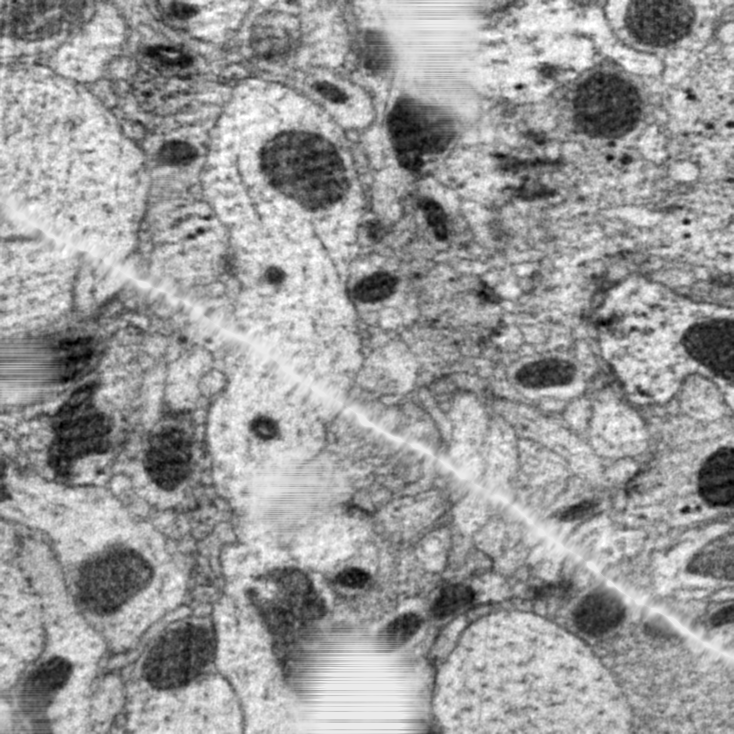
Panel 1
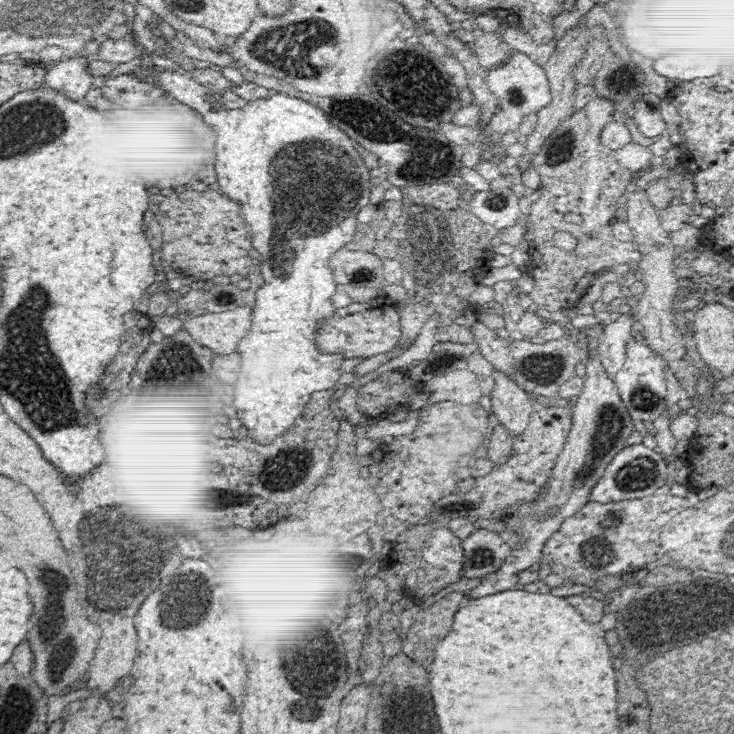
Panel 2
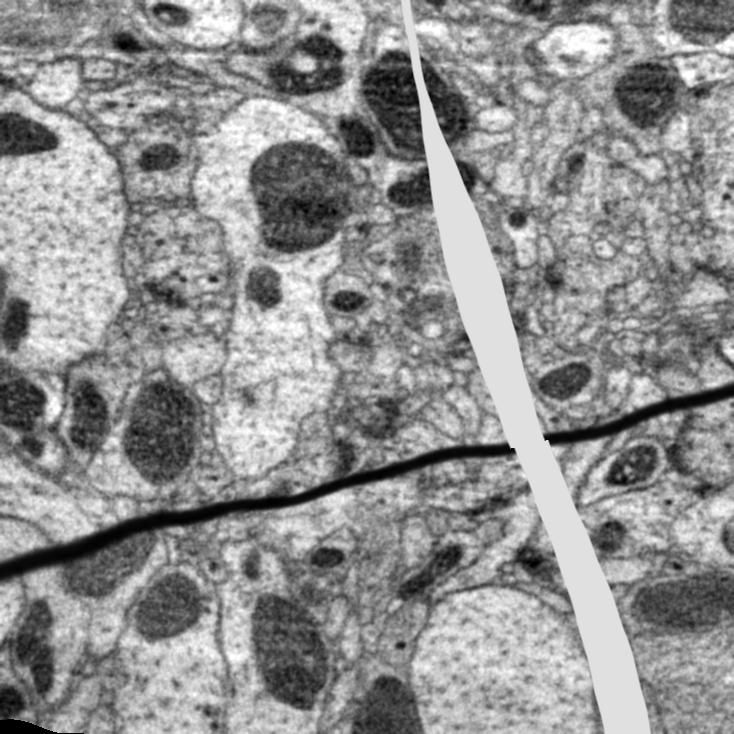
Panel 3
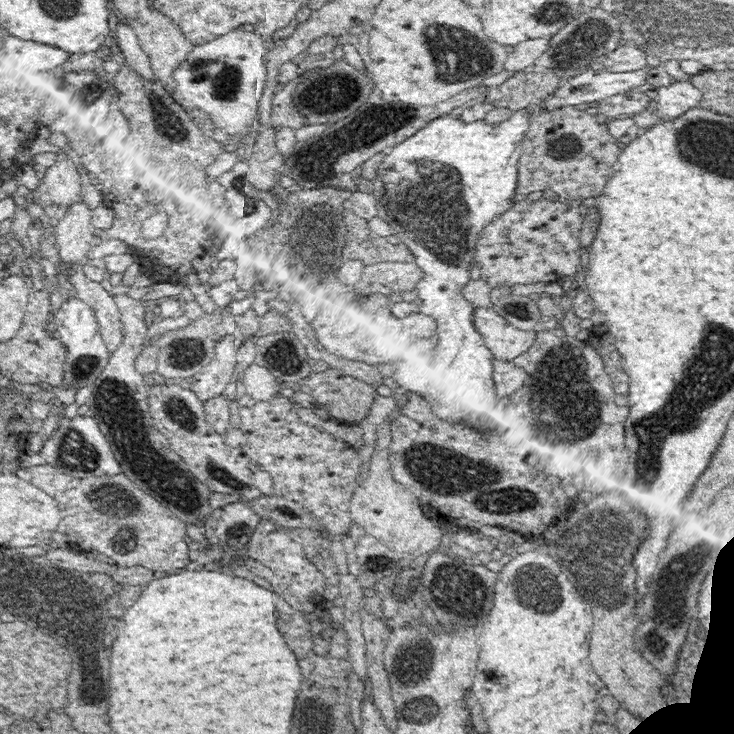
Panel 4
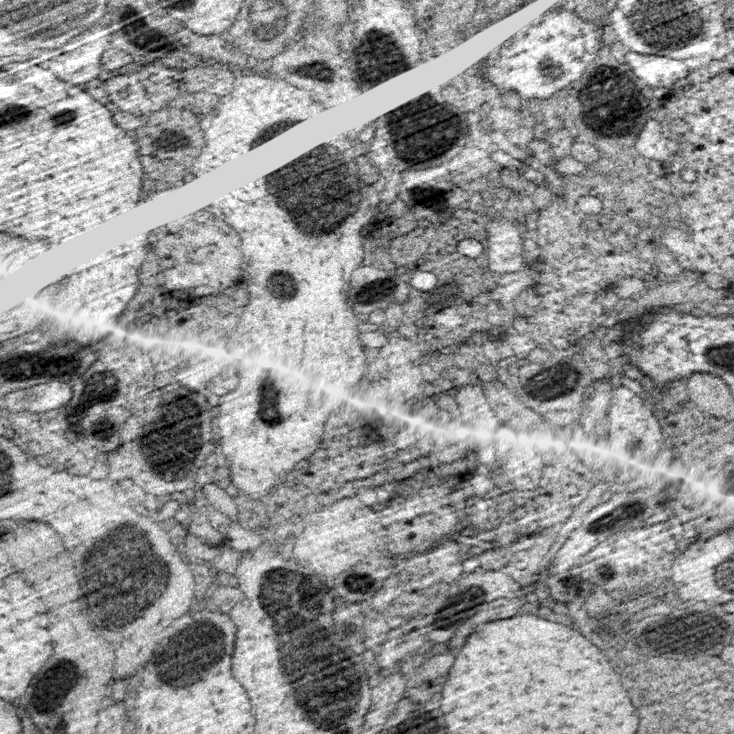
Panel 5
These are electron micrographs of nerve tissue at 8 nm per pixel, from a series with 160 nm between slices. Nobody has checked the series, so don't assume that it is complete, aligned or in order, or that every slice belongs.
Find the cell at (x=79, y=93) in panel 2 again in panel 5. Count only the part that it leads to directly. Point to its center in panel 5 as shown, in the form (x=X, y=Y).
(x=80, y=63)

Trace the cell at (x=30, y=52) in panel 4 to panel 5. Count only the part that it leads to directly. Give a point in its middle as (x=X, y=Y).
(x=658, y=72)

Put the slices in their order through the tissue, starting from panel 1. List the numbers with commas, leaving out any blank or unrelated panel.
1, 5, 3, 2, 4

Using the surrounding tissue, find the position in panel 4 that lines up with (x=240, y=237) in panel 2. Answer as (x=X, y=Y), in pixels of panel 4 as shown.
(x=500, y=252)

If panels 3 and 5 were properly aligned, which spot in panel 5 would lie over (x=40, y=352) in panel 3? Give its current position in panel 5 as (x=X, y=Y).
(x=66, y=347)

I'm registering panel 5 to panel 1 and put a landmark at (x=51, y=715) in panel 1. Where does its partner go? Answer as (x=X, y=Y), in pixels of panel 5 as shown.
(x=60, y=729)

